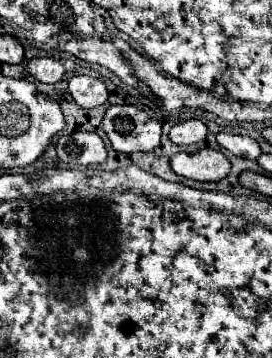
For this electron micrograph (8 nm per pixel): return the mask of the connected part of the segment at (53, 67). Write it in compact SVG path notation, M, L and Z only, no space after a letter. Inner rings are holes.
M43 57L43 59L31 59L27 63L27 71L41 83L57 83L61 81L65 69L57 59Z

